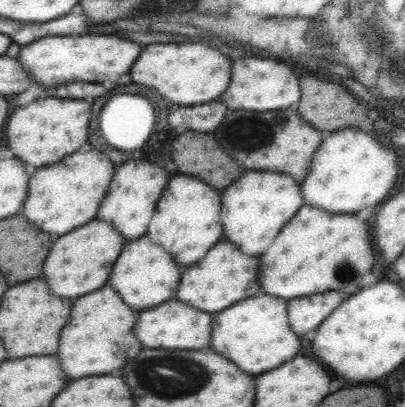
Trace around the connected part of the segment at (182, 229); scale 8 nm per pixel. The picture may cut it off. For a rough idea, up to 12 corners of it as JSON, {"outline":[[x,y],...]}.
{"outline":[[174,175],[146,237],[191,266],[222,239],[220,193]]}

